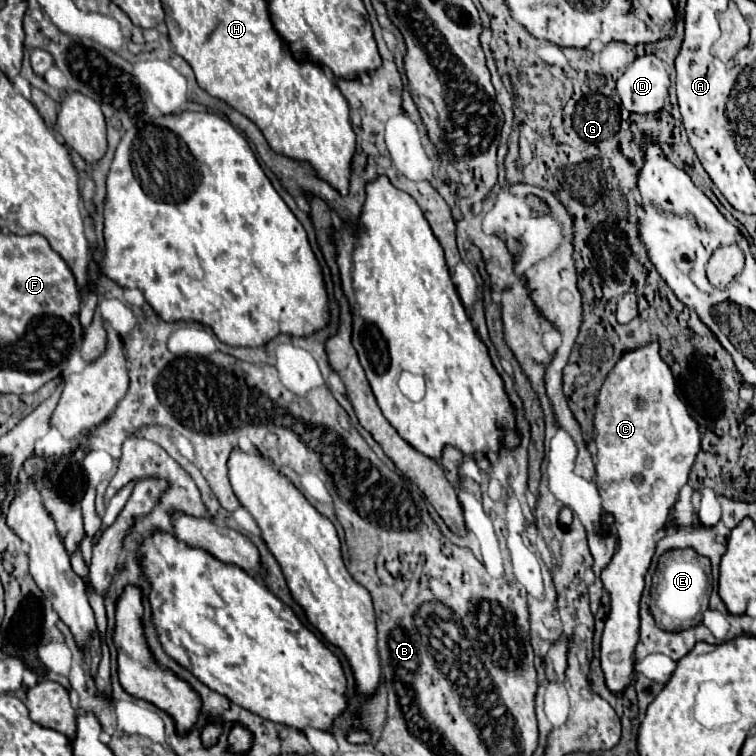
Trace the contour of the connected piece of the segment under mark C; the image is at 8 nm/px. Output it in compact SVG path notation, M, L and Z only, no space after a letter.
M659 342L625 352L607 374L597 398L595 428L597 490L603 500L601 506L613 516L613 528L619 536L617 552L601 572L601 582L611 596L611 610L601 640L601 668L609 692L613 696L623 696L627 686L633 684L633 652L639 642L639 600L645 586L645 574L655 552L655 534L665 528L667 512L673 506L677 492L687 484L689 472L701 450L699 424L689 414L689 406L677 394L677 380L669 364L659 354Z

